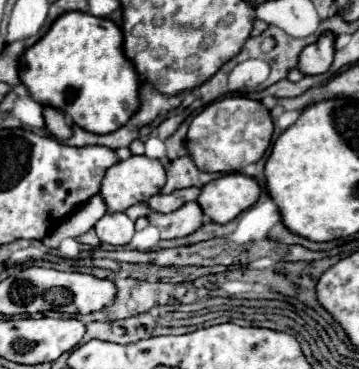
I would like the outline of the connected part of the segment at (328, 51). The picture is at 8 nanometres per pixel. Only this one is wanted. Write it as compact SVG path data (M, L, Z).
M324 32L314 44L306 46L300 54L298 68L302 74L314 76L314 74L324 74L332 62L334 62L334 34Z

